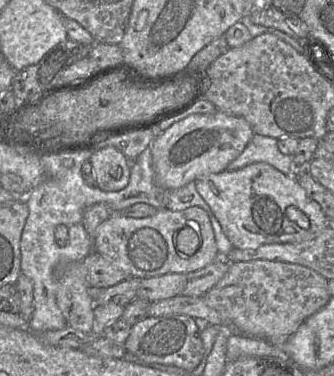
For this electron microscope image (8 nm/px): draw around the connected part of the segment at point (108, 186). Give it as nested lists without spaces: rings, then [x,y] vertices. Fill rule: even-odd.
[[[107,146],[95,149],[90,157],[90,162],[98,188],[117,192],[128,185],[131,162],[115,147]]]

